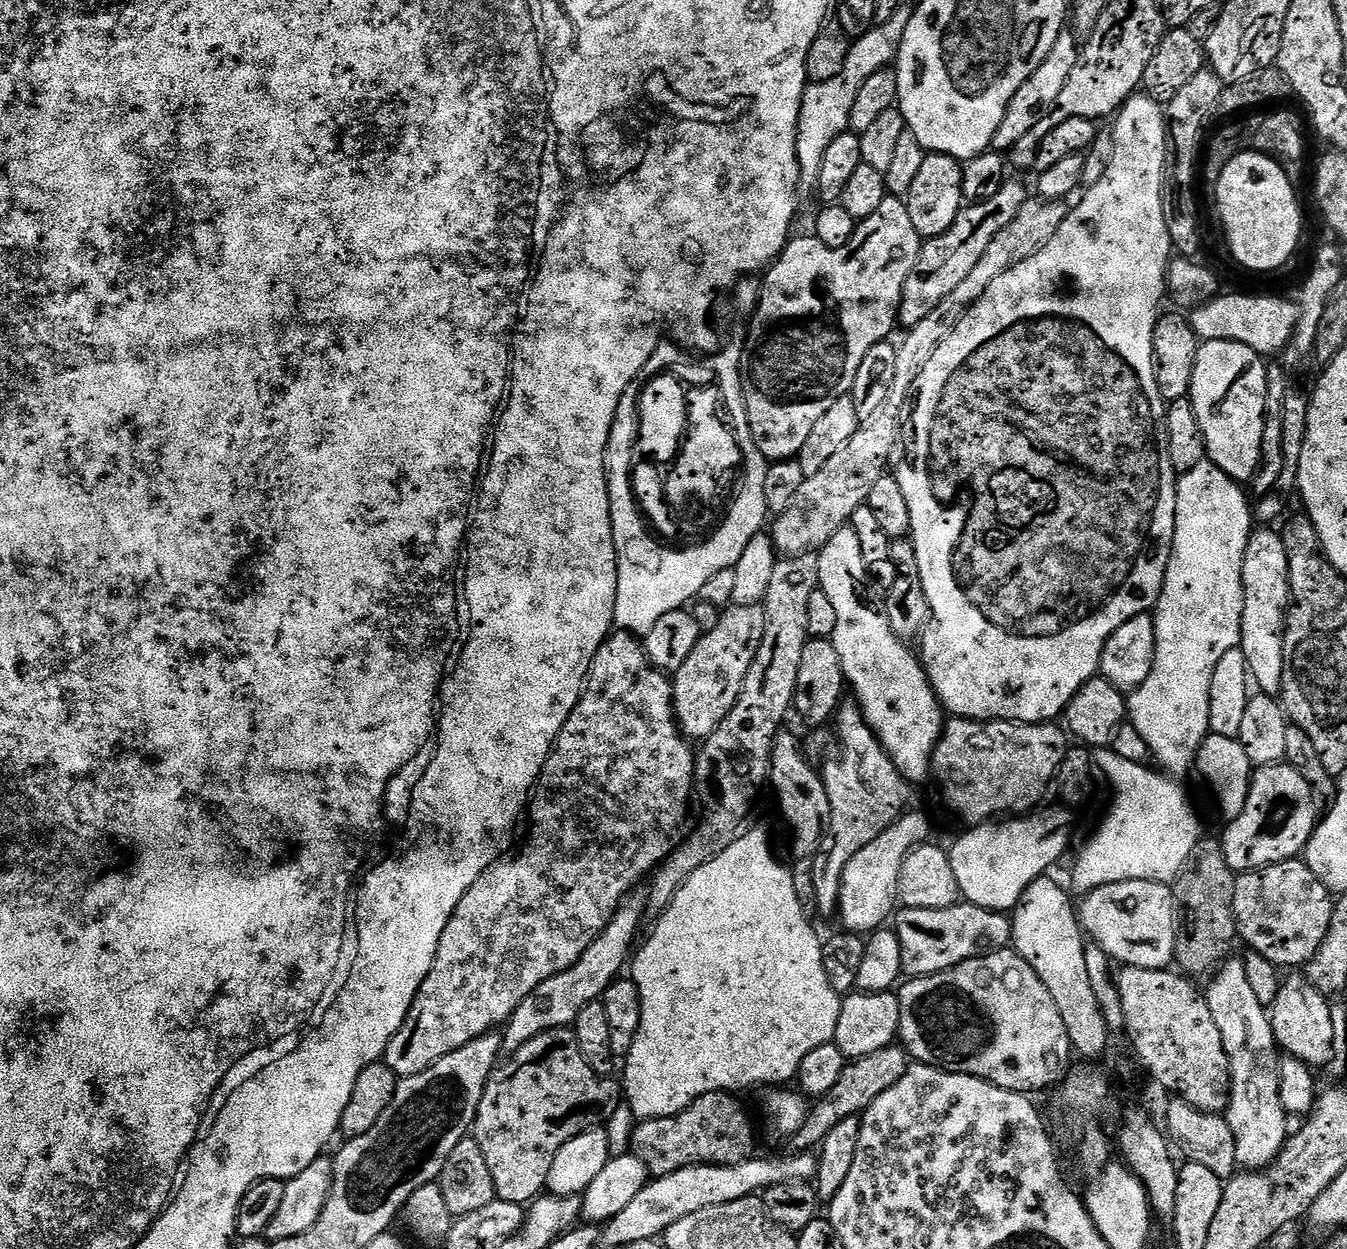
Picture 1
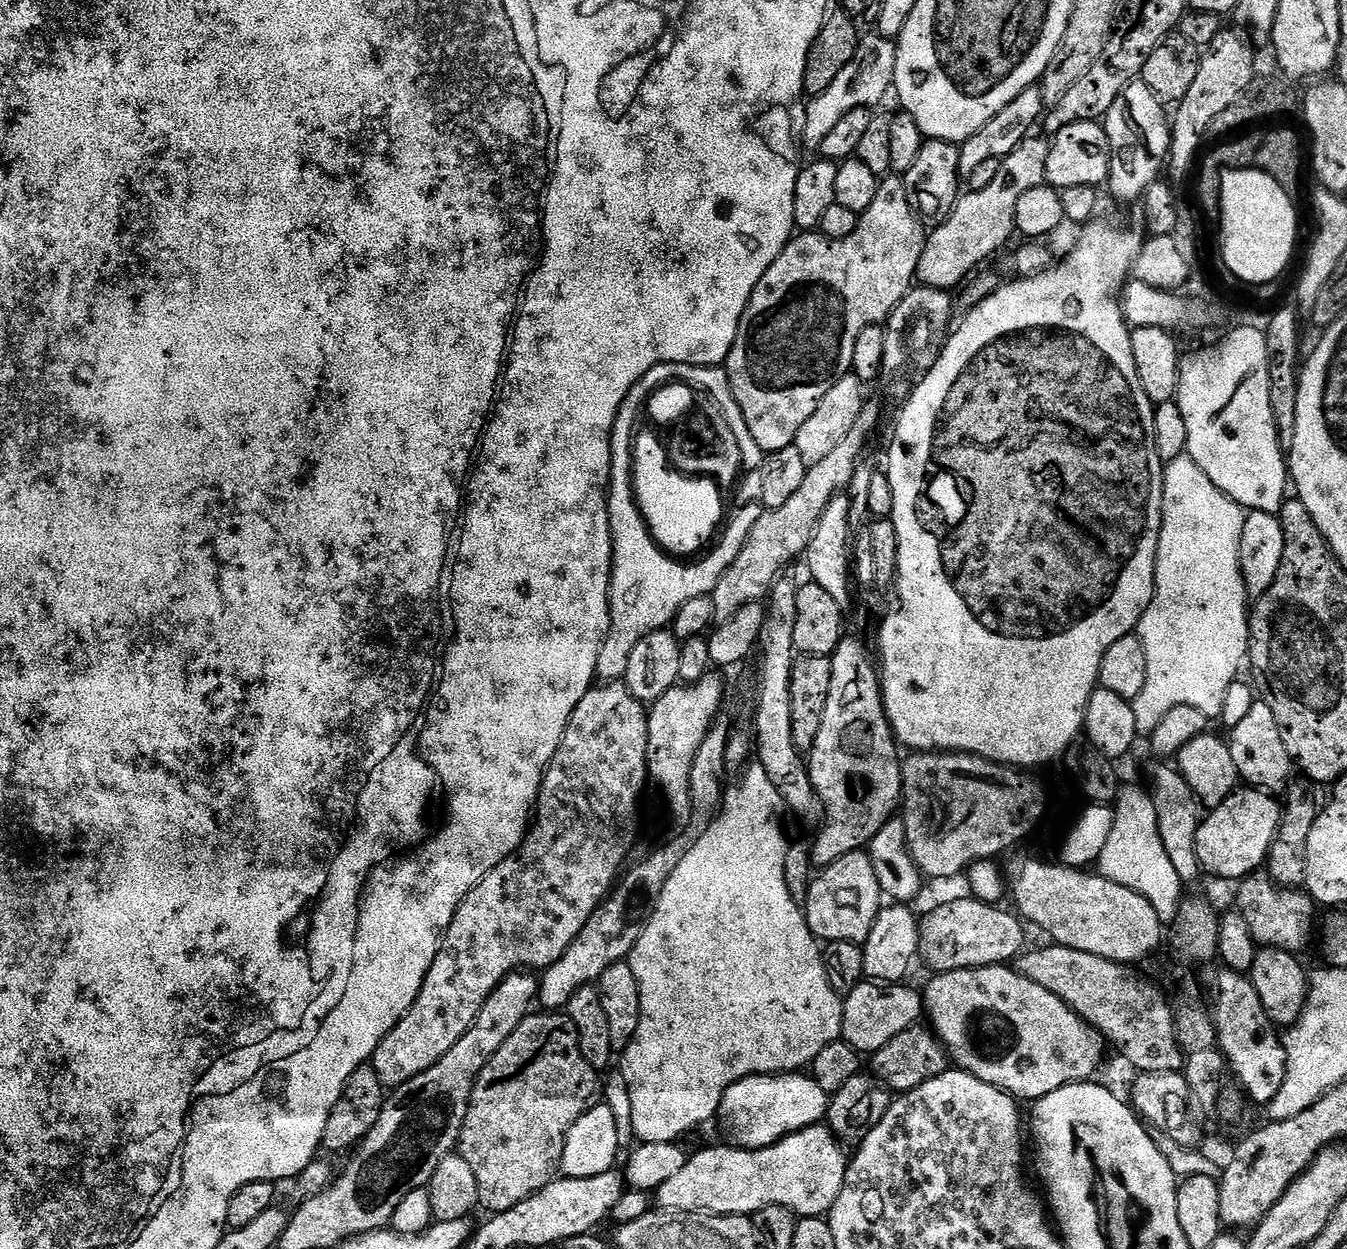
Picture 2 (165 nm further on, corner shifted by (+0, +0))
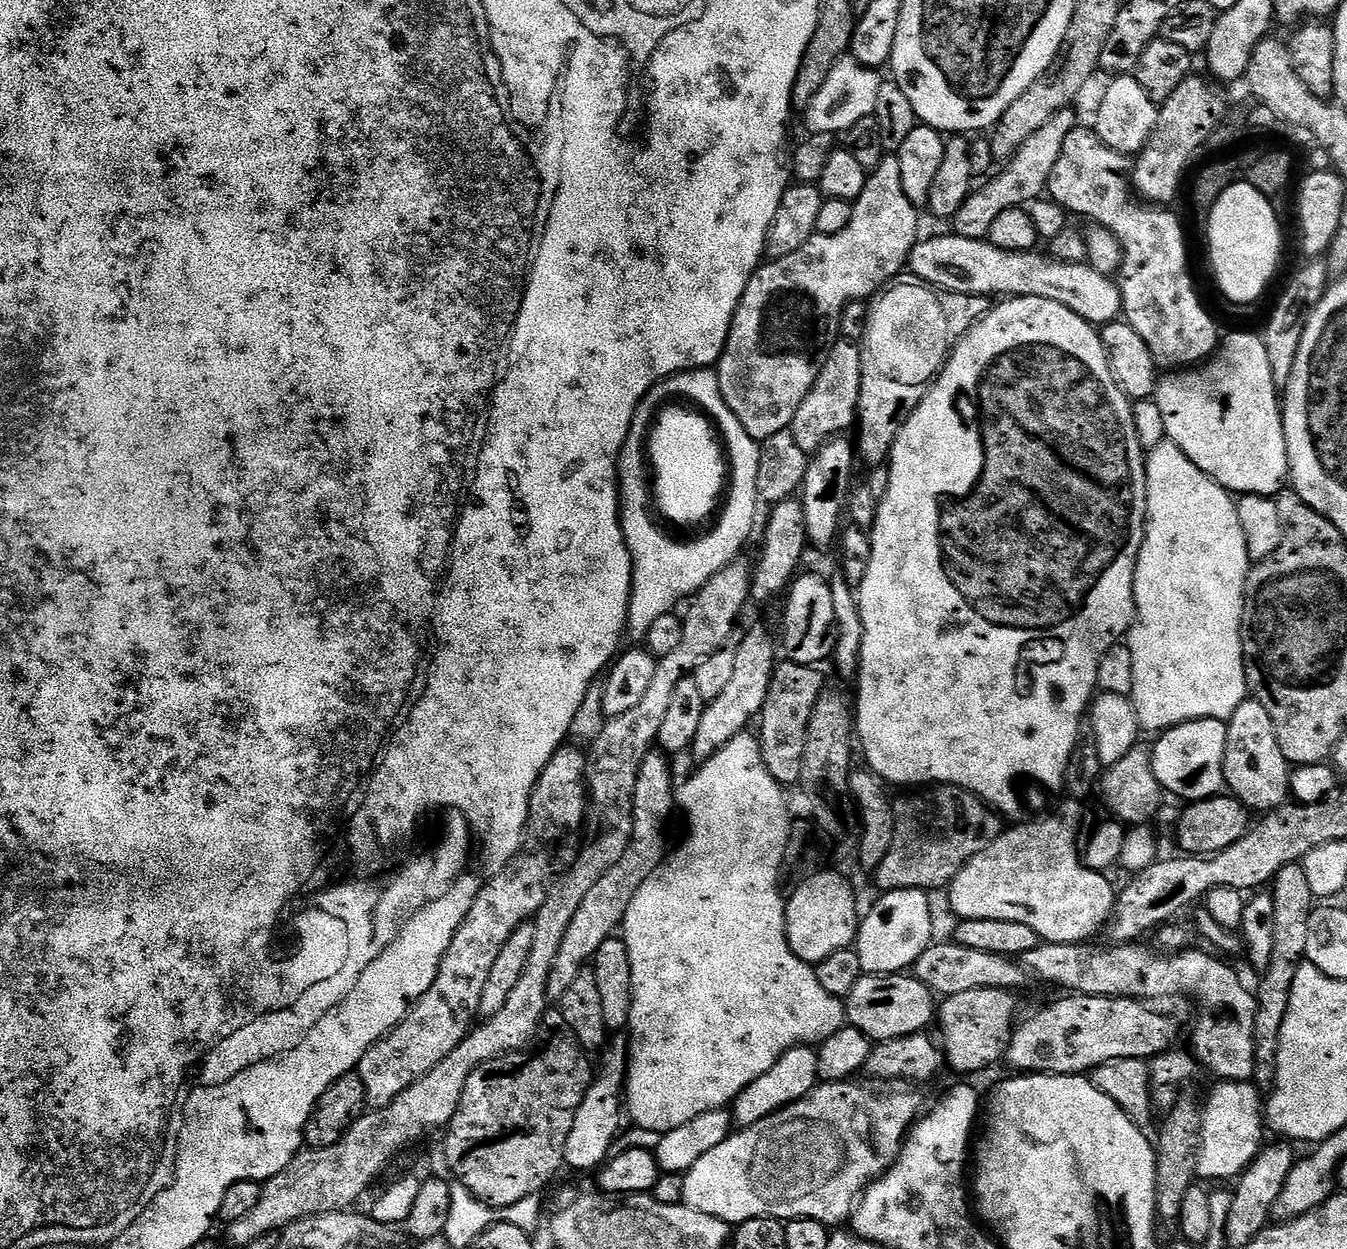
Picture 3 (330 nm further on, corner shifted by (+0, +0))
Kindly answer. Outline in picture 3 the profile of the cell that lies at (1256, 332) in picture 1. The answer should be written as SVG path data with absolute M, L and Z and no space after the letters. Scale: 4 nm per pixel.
M949 234L936 236L933 240L921 239L910 254L907 267L910 272L912 268L913 274L916 275L913 277L917 281L937 290L989 298L1046 298L1074 310L1074 314L1097 326L1119 321L1124 311L1124 299L1119 283L1112 276L1099 273L1088 262L1075 264L1073 260L1057 260L1051 254L1043 256L1040 250L1002 250L986 238L975 240Z

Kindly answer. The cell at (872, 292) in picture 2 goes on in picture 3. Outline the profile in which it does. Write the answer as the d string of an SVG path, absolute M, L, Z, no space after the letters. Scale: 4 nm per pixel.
M888 154L885 155L884 161L877 168L871 169L862 194L852 205L850 226L846 226L846 230L842 230L838 234L830 234L829 236L821 236L819 234L812 236L801 248L794 250L794 254L786 254L785 256L769 259L767 262L761 263L760 267L757 268L742 294L742 302L734 314L728 341L718 361L722 398L726 402L726 406L730 406L734 418L738 418L738 422L742 422L746 434L750 434L758 442L763 442L769 440L774 434L787 432L791 429L794 414L798 414L798 406L802 406L803 400L806 399L806 394L810 394L814 382L818 382L818 374L822 374L822 366L826 366L826 358L830 358L830 350L841 339L840 323L848 304L867 301L869 299L867 296L873 295L872 297L875 297L881 289L891 285L899 277L896 275L900 271L905 271L910 254L916 249L916 245L922 236L922 233L920 233L920 215L921 213L918 209L910 202L910 198L906 198L906 190L902 190L902 170L898 167L898 155Z

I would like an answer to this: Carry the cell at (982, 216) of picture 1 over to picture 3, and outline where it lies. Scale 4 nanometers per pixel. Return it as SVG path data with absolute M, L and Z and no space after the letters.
M1067 108L1054 114L1054 118L1050 118L1050 122L1042 126L1042 130L1037 130L1031 138L1028 138L1016 151L1016 155L1001 167L1004 169L1000 173L997 171L987 181L989 184L981 192L980 189L973 191L954 218L955 235L975 240L985 239L990 226L994 226L994 218L998 218L1002 210L1031 205L1032 201L1041 199L1045 195L1048 179L1054 170L1054 162L1058 162L1058 154L1062 154L1062 142L1066 142L1068 135L1078 127L1074 113L1072 108Z

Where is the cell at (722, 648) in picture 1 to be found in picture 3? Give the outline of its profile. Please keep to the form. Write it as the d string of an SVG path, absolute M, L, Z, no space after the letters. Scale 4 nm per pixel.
M653 750L642 762L636 791L636 833L630 846L626 846L626 854L622 854L621 860L590 889L578 914L574 914L570 921L550 974L549 1001L558 1002L578 979L578 974L591 965L598 946L617 935L624 923L626 910L630 910L630 902L634 902L634 894L638 894L638 886L642 886L642 882L646 882L646 878L650 878L650 874L654 874L654 870L658 870L658 866L670 855L667 828L672 815L678 812L678 796L674 784L672 788L672 772L668 769L667 759L669 757L663 751Z

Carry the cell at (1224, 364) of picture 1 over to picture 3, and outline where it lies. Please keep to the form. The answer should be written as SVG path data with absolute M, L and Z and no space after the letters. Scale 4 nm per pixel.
M1232 332L1223 337L1214 355L1199 366L1172 370L1159 377L1154 393L1158 410L1162 410L1167 439L1179 446L1211 480L1233 494L1275 497L1289 479L1288 451L1284 433L1282 396L1274 374L1270 374L1270 358L1266 355L1263 335Z

